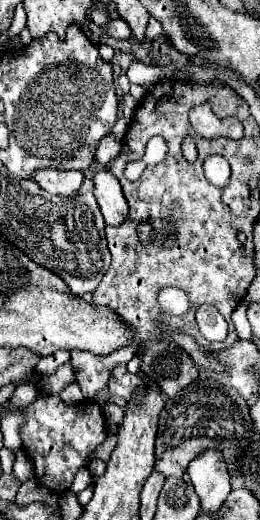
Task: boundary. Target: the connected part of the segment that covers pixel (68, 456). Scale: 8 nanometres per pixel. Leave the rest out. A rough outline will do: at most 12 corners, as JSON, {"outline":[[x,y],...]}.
{"outline":[[40,393],[24,411],[22,447],[36,479],[68,491],[106,439],[94,401]]}

